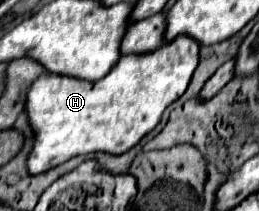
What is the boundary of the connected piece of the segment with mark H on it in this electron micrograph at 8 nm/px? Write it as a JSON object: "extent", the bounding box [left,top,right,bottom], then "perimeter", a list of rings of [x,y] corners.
{"extent":[25,34,199,174],"perimeter":[[[181,34],[153,52],[123,56],[105,78],[93,84],[89,80],[59,74],[39,76],[27,94],[25,104],[29,122],[35,130],[35,146],[27,166],[31,172],[39,174],[79,154],[91,154],[99,150],[123,154],[131,150],[159,124],[165,108],[187,90],[197,64],[199,42]]]}

